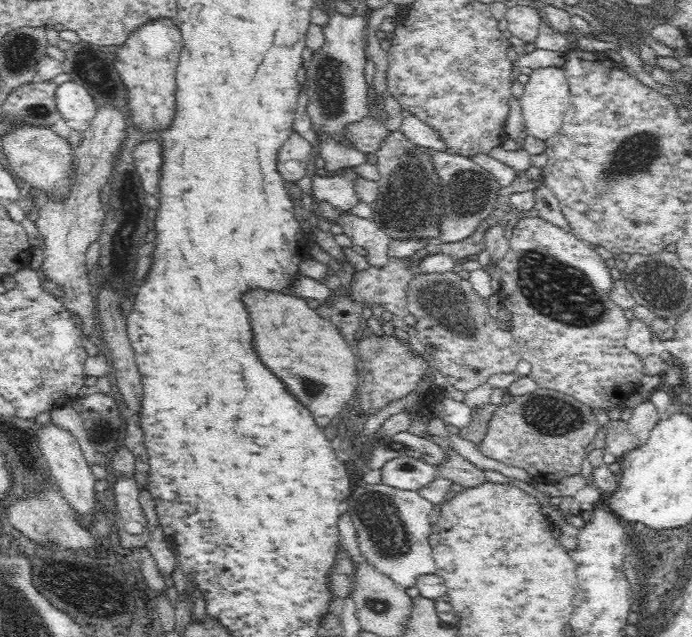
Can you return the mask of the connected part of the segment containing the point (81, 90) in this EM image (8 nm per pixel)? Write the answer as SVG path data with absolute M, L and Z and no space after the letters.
M76 81L64 82L56 87L55 105L68 128L84 131L91 127L96 114L95 104L90 91Z

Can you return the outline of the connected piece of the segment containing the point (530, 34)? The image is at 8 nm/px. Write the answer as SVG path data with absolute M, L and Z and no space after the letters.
M514 6L505 14L508 21L507 34L522 39L526 44L533 43L538 34L538 26L544 22L534 7Z

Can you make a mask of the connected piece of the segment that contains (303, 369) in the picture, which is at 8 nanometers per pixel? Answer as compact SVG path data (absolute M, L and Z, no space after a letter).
M250 290L242 296L250 312L254 350L260 362L282 380L286 390L314 416L316 425L328 426L353 398L359 384L357 356L338 327L316 314L305 299L277 290Z

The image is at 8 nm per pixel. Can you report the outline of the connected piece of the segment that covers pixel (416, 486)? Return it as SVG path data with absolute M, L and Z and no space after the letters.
M410 457L388 460L381 469L381 482L400 490L419 491L436 477L436 467Z

